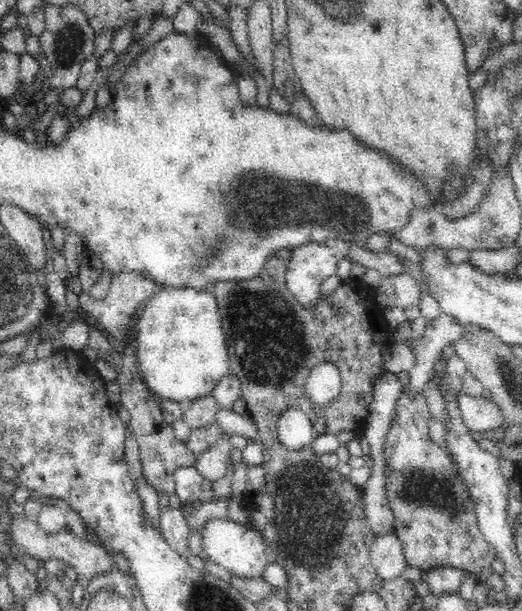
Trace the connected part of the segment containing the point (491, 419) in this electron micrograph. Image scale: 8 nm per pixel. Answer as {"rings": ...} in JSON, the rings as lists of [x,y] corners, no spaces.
{"rings":[[[463,391],[457,395],[459,417],[471,433],[484,433],[493,429],[504,428],[504,415],[501,408],[491,399],[482,396],[471,397]]]}

